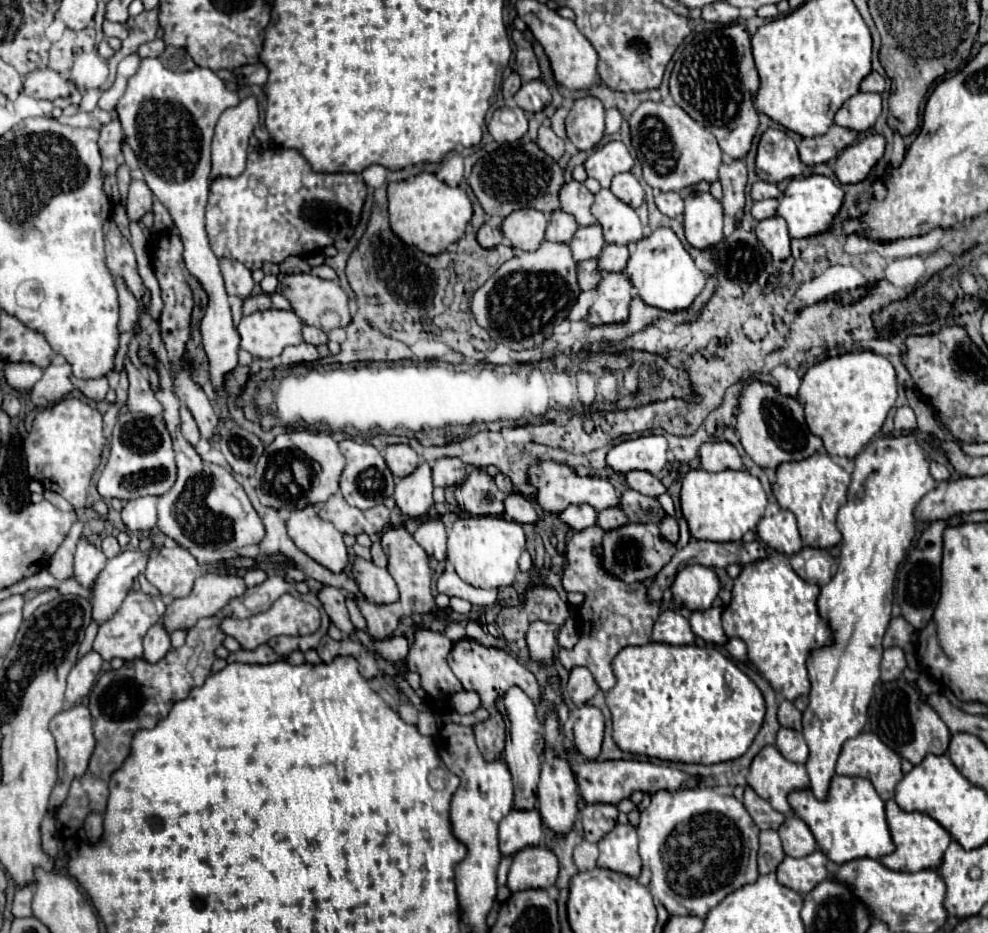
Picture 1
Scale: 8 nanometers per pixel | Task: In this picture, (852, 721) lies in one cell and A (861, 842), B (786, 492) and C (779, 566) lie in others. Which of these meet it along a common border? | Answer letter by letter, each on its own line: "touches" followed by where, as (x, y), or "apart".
A: touches (827, 791)
B: touches (842, 506)
C: touches (818, 646)

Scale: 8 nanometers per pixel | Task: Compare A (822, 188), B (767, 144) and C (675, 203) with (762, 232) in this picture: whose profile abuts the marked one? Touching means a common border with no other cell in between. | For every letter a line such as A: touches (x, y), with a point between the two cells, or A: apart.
A: touches (786, 224)
B: apart
C: apart

